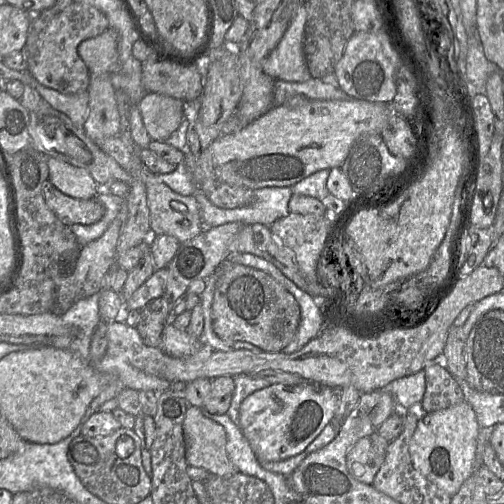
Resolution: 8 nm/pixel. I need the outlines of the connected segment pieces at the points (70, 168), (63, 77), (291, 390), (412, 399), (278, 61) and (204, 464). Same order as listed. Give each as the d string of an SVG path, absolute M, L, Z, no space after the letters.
M54 157L48 158L48 169L48 180L67 196L87 200L99 193L99 185L86 169Z
M72 2L40 33L35 53L28 59L29 72L43 86L63 94L86 91L90 72L79 56L78 46L84 40L102 34L108 27L108 19L100 10L85 3Z
M311 382L295 386L271 384L255 391L242 401L239 410L239 428L259 463L260 461L282 461L303 452L325 426L333 420L338 406L338 399L339 389Z
M423 370L412 375L398 378L384 388L378 389L390 393L396 401L397 410L418 410L426 389L425 373Z
M304 3L300 4L293 15L289 26L278 45L263 61L263 71L274 80L286 82L305 82L311 78L304 54L304 31L307 11Z
M189 405L184 422L185 457L188 466L203 468L218 476L239 472L226 452L226 433L215 421L205 417L202 408Z

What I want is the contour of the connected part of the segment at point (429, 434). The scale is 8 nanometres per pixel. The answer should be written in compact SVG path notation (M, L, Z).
M466 400L450 408L419 413L417 427L409 444L414 467L440 489L451 496L455 495L474 473L479 432L476 413Z

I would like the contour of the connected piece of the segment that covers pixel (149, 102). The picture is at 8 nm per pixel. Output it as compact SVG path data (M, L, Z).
M146 93L138 103L151 140L166 140L185 119L185 102L158 93Z

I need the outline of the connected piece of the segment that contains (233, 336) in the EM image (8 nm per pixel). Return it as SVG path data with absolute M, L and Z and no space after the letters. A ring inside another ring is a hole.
M226 259L213 275L216 284L211 319L213 330L221 340L249 342L263 352L280 352L292 341L300 322L300 307L282 284L261 270Z

